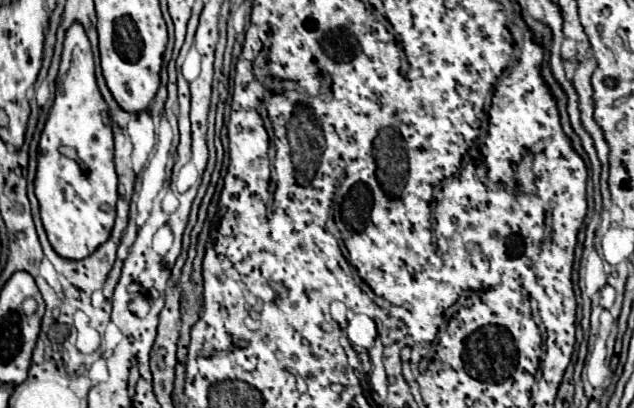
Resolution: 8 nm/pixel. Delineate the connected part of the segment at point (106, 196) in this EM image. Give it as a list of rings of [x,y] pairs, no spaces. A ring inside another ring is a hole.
[[[73,24],[65,36],[55,102],[39,140],[35,196],[41,206],[47,238],[61,258],[83,260],[111,236],[119,198],[113,166],[111,118],[95,82],[93,54],[81,24]],[[63,146],[73,148],[75,158],[65,156],[61,152]]]

